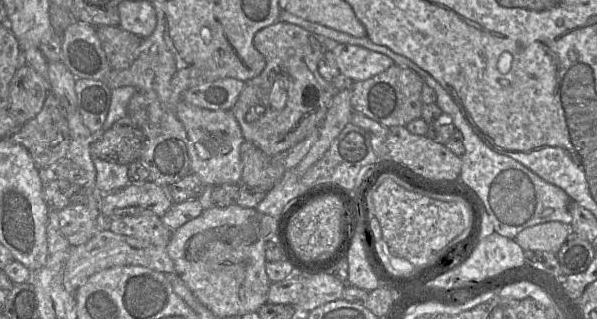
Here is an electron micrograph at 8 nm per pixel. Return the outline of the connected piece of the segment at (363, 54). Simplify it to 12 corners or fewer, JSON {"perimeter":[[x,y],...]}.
{"perimeter":[[339,44],[332,53],[340,74],[354,82],[394,65],[388,56]]}

